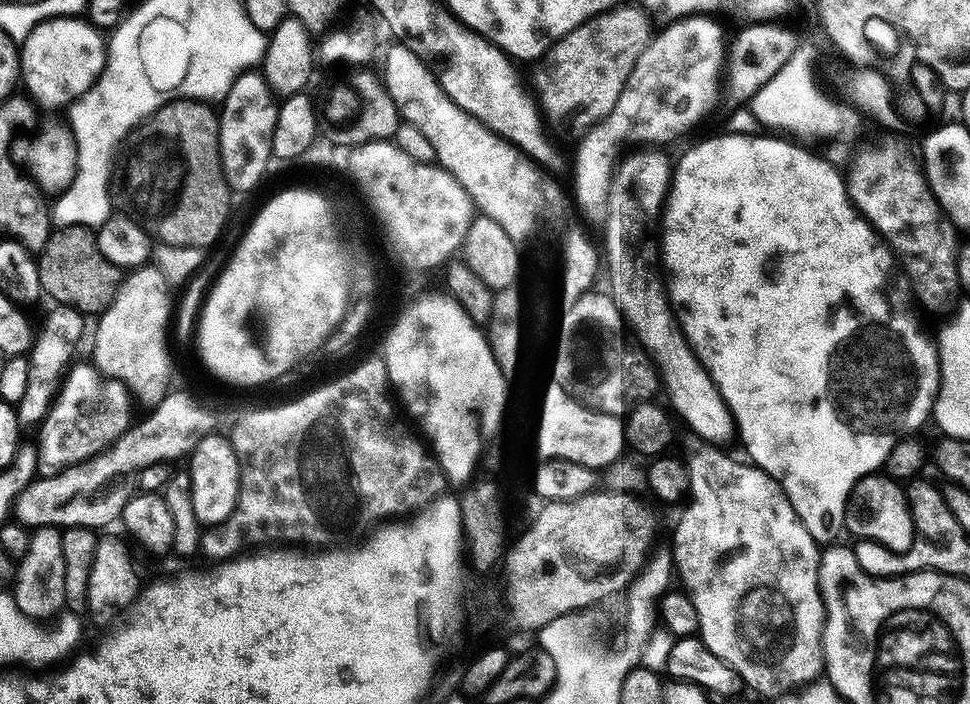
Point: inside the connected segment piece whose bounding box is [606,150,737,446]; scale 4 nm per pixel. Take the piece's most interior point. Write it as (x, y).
(640, 185)

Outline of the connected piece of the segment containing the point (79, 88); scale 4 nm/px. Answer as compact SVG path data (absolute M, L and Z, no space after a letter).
M84 18L50 19L37 25L22 40L20 74L27 95L41 109L67 109L82 94L86 94L102 74L106 55L106 40L99 27L89 25Z

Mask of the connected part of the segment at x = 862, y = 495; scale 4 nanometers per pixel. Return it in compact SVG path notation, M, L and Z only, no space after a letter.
M887 474L864 476L856 483L848 495L844 527L847 535L861 536L861 541L881 544L892 552L910 550L916 537L916 527L905 489Z

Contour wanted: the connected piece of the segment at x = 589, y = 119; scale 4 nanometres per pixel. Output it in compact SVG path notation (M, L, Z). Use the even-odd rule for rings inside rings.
M617 6L609 8L606 12L600 12L584 24L580 24L570 34L559 37L553 48L549 47L544 55L540 57L536 68L532 72L531 91L534 93L534 100L542 113L543 119L552 124L564 124L575 112L584 108L584 124L595 124L597 120L603 119L614 110L618 102L618 94L626 86L630 78L630 70L634 70L634 62L642 58L642 50L646 50L649 40L654 35L654 27L650 21L649 13L643 7L623 8Z

